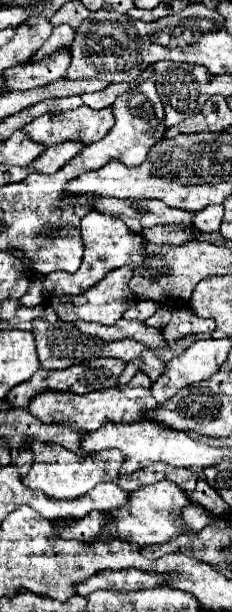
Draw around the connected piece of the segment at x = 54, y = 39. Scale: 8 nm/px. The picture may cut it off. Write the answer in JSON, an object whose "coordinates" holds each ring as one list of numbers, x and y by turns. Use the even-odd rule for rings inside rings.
{"coordinates":[[66,24,56,26,56,28,52,30,52,34,46,38,44,46,36,52,36,56,34,56,30,62,38,62,38,60,42,60,44,56,48,56,50,52,54,52,54,50,58,50,58,48,66,48,66,46,70,46,72,40,74,40,74,32,72,32,72,28,68,28]]}

